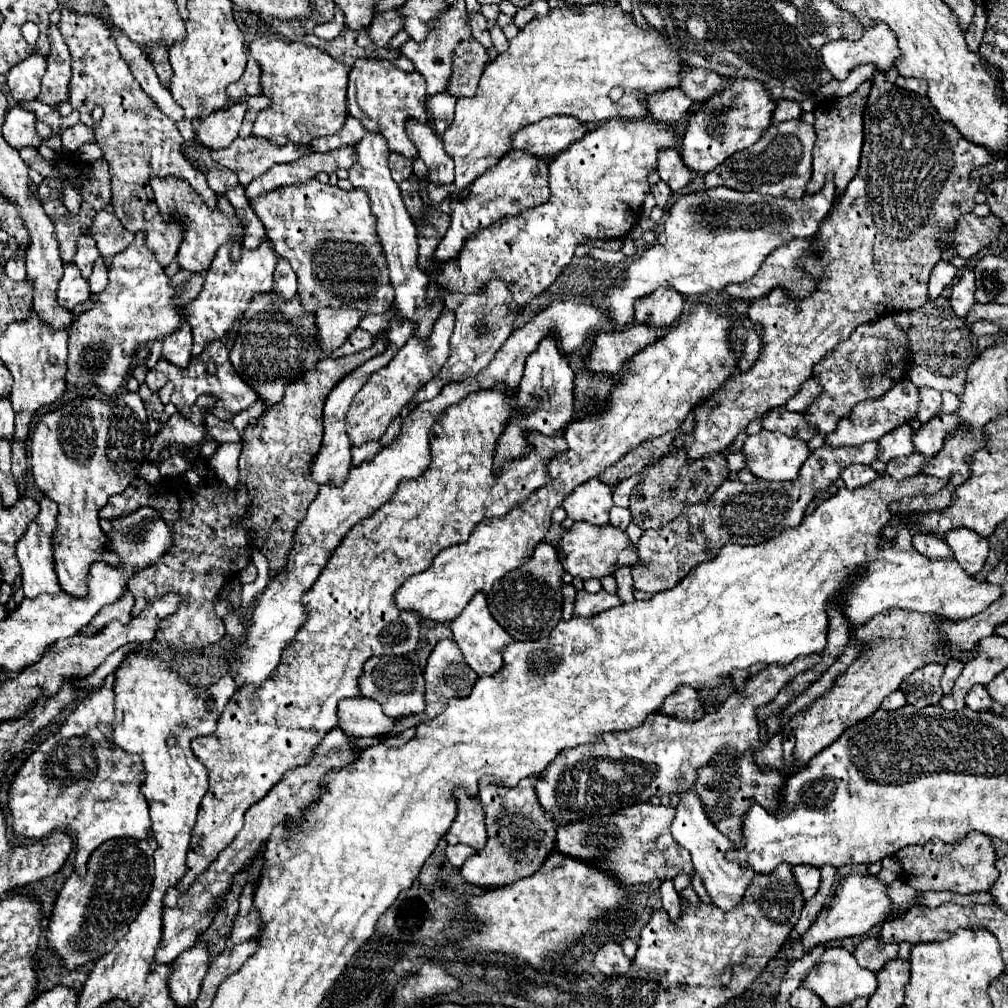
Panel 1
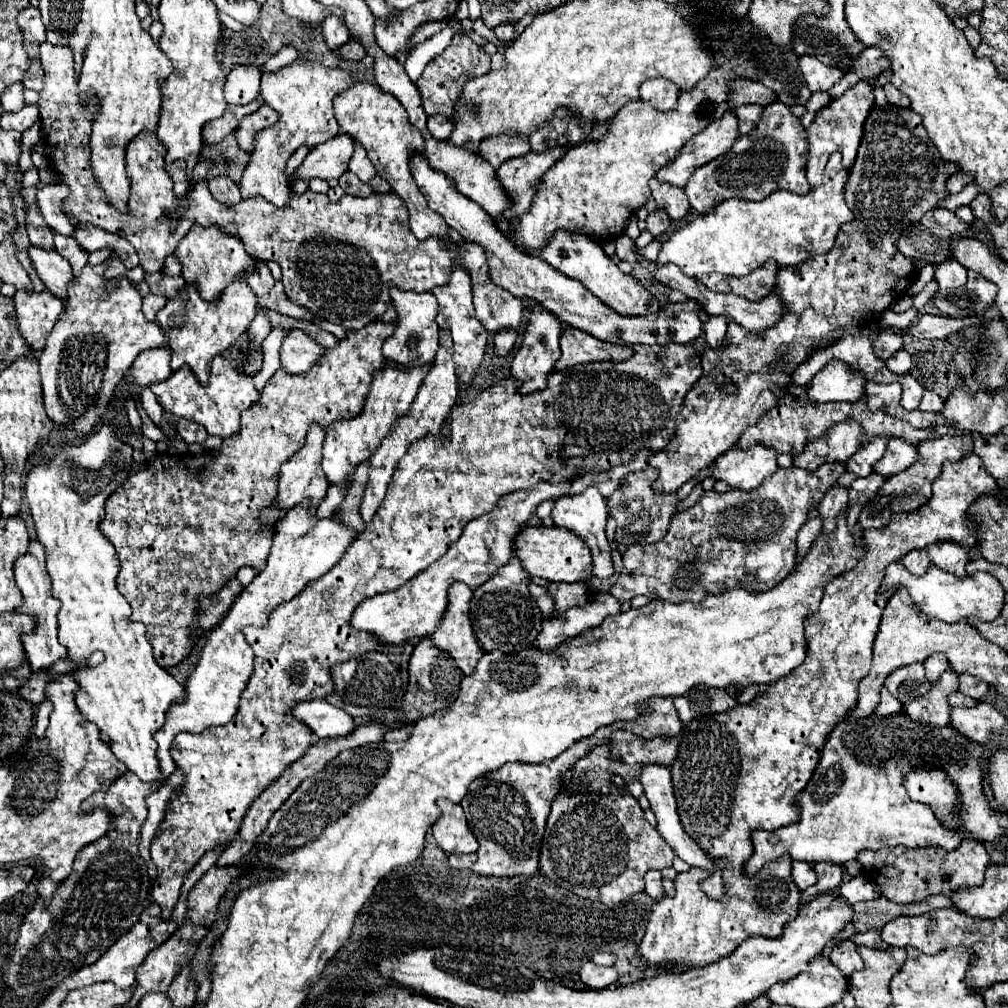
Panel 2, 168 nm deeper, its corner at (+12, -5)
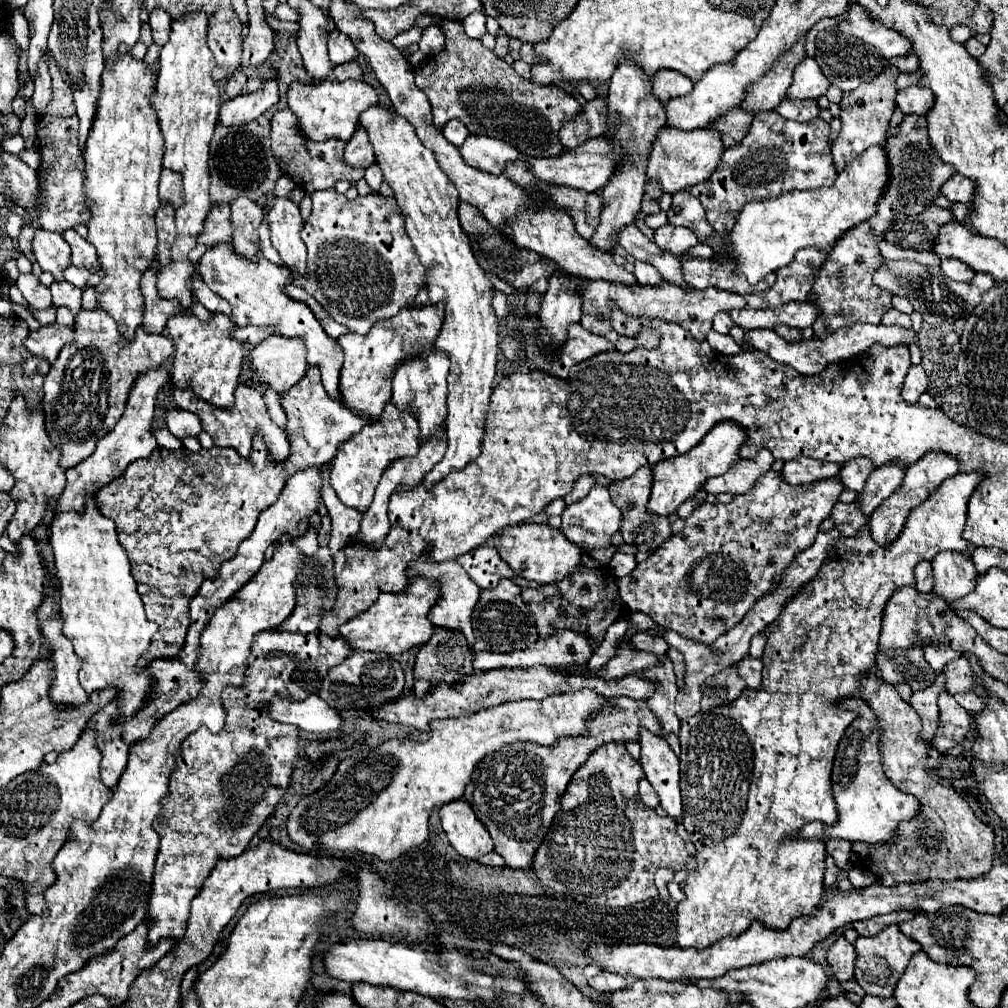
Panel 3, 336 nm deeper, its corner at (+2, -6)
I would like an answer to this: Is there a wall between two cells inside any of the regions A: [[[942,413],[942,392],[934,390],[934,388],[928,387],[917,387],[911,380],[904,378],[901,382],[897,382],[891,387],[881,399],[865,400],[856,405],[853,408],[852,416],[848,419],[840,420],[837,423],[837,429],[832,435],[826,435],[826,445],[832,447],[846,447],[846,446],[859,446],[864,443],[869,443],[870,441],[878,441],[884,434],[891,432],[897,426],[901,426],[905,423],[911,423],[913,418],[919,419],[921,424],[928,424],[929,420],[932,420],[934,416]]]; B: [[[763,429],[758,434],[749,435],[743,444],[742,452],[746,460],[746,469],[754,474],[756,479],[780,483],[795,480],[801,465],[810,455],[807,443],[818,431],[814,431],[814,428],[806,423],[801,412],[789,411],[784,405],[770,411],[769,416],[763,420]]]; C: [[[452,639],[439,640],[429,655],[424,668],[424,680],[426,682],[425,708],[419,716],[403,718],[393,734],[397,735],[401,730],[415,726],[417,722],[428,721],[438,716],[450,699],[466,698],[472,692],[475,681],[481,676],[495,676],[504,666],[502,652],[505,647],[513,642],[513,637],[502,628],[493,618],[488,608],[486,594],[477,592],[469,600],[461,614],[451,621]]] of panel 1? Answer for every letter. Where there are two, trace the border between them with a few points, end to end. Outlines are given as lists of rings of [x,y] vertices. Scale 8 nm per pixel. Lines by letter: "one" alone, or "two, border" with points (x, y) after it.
A: two, border (920, 387), (920, 403), (916, 416)
B: two, border (764, 429), (775, 430), (798, 437), (806, 443)
C: two, border (452, 638), (460, 650), (464, 661), (478, 676)

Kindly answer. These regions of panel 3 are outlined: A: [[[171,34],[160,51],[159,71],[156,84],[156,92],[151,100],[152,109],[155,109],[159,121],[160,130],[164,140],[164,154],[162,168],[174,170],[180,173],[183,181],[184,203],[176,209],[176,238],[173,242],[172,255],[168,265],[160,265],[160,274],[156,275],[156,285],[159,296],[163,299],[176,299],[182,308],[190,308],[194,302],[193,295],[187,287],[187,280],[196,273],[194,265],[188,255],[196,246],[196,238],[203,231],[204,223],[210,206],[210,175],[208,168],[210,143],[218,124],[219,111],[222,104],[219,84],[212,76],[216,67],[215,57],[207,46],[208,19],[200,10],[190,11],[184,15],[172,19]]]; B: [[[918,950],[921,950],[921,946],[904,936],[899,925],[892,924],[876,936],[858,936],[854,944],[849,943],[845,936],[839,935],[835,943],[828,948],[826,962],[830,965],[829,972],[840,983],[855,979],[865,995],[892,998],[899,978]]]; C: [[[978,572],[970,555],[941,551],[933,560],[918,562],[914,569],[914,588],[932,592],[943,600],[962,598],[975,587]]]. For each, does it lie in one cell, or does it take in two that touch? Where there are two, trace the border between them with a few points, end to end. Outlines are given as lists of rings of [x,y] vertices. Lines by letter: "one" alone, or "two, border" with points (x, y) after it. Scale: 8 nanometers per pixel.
A: one
B: two, border (854, 944), (856, 953), (854, 978)
C: two, border (931, 561), (932, 576), (933, 590)

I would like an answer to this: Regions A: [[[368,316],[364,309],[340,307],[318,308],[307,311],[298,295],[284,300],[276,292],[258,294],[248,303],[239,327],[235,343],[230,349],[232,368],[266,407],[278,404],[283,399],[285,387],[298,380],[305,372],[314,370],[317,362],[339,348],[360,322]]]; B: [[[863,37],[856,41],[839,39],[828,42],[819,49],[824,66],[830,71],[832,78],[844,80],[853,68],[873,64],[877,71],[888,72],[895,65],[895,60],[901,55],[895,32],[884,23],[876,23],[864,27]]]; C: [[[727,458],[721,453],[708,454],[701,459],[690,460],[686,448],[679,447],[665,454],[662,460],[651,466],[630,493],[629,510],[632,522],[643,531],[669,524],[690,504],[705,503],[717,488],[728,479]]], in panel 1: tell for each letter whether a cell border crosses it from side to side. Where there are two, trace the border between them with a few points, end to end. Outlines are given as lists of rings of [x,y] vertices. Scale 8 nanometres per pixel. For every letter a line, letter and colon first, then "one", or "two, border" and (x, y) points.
A: two, border (315, 312), (319, 339), (323, 350), (327, 354)
B: one
C: one

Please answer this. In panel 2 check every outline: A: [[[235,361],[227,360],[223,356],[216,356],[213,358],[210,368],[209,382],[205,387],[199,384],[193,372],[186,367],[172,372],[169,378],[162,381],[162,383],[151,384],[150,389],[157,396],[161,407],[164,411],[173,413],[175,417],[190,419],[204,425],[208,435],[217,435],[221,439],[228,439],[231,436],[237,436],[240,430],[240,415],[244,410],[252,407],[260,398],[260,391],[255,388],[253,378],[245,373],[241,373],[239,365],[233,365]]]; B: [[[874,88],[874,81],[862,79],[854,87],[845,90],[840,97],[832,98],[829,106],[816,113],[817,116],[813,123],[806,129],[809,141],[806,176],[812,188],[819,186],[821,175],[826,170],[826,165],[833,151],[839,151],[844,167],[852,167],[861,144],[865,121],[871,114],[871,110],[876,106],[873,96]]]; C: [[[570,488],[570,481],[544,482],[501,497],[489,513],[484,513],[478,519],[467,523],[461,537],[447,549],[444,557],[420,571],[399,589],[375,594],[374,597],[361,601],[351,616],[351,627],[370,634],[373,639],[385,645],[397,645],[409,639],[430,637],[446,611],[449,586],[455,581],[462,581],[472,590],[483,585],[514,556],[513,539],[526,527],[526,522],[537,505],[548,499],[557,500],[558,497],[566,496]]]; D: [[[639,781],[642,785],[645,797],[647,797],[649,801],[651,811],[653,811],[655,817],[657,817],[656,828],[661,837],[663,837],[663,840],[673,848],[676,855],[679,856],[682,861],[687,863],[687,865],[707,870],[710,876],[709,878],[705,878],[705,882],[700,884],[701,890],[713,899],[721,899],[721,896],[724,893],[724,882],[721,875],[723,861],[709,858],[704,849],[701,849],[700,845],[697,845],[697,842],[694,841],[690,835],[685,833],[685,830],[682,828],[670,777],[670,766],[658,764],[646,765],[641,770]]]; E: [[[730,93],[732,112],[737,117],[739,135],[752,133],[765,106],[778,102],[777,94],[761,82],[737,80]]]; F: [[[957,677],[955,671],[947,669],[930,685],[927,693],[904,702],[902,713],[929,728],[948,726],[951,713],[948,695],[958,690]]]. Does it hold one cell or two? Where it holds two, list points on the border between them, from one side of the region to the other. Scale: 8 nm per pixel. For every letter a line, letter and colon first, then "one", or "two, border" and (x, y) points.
A: one
B: one
C: one
D: one
E: two, border (763, 107), (760, 104), (750, 103), (732, 108)
F: one

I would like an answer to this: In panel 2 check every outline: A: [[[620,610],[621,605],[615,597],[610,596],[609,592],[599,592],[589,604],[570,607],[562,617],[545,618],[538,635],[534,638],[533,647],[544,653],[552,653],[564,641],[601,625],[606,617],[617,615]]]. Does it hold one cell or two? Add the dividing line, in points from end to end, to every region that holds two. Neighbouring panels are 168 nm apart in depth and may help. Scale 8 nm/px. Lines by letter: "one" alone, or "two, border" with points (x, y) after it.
A: one

